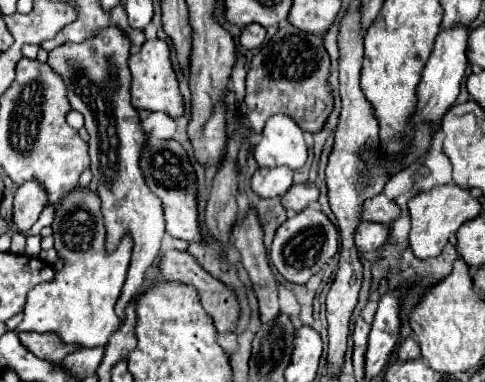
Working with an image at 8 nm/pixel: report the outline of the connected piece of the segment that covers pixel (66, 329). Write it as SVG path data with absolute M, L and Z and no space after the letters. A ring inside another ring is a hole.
M72 189L62 199L52 229L54 249L60 255L60 261L54 263L56 275L50 283L40 283L28 291L24 319L16 331L54 333L64 343L78 345L82 349L106 347L110 335L120 325L120 319L114 313L114 305L126 279L132 241L130 237L124 237L114 253L106 251L106 231L100 199L94 191L86 193L82 189Z

